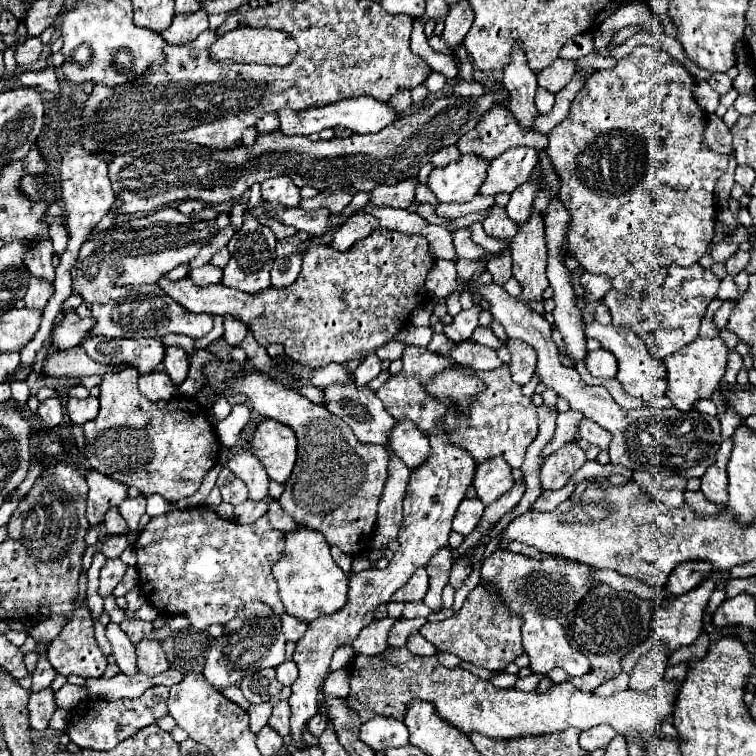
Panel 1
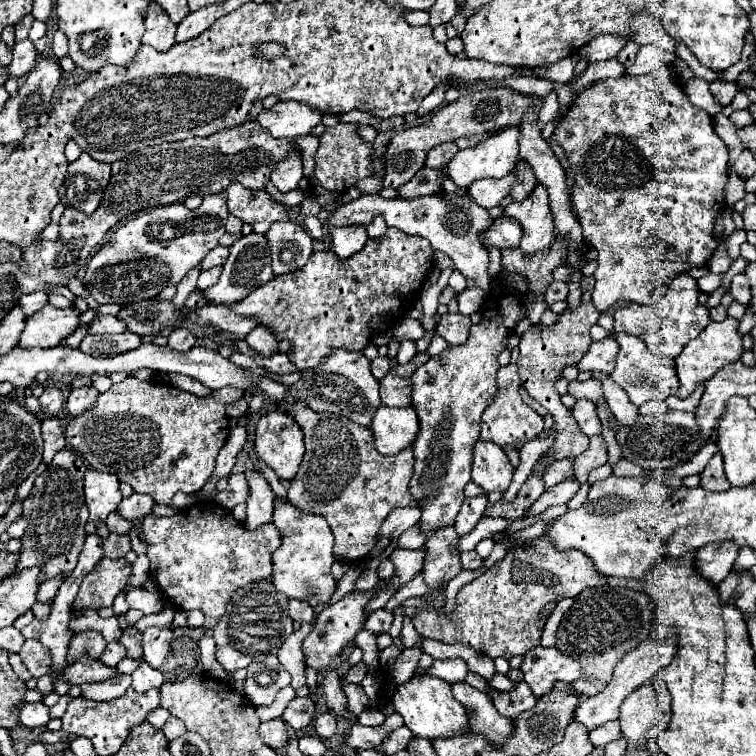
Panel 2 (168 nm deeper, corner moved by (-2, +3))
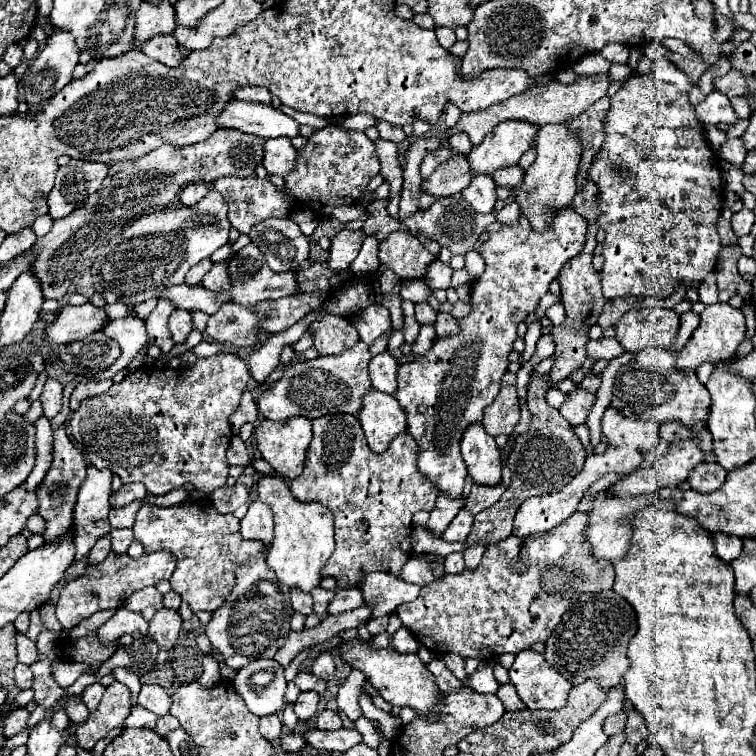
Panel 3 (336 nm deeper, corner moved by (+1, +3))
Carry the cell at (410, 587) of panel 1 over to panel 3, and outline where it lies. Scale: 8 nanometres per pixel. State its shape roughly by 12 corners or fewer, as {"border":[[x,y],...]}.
{"border":[[387,572],[363,576],[373,618],[391,614],[419,596],[419,586]]}

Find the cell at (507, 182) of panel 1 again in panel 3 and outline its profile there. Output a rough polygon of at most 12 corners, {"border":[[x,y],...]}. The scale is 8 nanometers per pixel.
{"border":[[473,176],[463,198],[477,212],[493,212],[497,202],[491,176]]}

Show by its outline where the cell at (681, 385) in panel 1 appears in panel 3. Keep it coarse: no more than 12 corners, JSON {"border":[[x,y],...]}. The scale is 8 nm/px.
{"border":[[711,304],[675,356],[679,370],[735,356],[745,316]]}

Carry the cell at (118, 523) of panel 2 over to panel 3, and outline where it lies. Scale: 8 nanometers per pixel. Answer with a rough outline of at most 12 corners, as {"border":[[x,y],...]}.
{"border":[[141,500],[127,508],[113,508],[109,524],[113,528],[133,528]]}

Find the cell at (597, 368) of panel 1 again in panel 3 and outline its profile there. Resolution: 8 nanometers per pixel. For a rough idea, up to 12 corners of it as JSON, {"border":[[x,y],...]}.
{"border":[[615,338],[589,340],[591,360],[613,360],[625,350]]}

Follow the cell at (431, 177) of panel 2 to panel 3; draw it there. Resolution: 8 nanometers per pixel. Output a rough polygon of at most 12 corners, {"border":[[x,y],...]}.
{"border":[[451,156],[423,180],[429,196],[453,196],[467,188],[465,156]]}

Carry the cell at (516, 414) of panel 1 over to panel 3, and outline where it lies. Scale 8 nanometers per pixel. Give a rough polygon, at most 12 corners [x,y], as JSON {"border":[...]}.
{"border":[[505,372],[501,390],[481,426],[489,436],[511,434],[521,410],[515,374]]}

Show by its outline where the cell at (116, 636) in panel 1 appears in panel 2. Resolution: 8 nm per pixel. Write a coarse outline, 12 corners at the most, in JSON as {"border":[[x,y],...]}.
{"border":[[150,664],[138,666],[132,674],[132,688],[148,692],[160,688],[164,676]]}

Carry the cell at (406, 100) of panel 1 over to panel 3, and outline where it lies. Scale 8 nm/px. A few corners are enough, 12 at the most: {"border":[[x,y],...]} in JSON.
{"border":[[377,122],[379,136],[391,142],[401,142],[405,132],[401,126]]}

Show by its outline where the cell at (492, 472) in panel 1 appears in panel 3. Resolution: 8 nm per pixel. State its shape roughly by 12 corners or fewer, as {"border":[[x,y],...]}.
{"border":[[471,426],[461,454],[475,484],[501,484],[501,450]]}

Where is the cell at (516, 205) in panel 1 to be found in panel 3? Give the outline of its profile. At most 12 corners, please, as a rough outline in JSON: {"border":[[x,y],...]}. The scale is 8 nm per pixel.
{"border":[[507,166],[493,172],[495,184],[509,190],[519,188],[525,170]]}

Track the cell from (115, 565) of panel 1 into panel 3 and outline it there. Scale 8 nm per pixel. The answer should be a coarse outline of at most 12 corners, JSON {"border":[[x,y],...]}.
{"border":[[169,552],[109,554],[63,588],[55,614],[73,628],[169,578]]}

